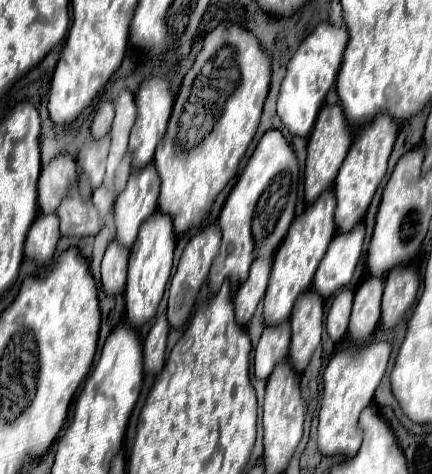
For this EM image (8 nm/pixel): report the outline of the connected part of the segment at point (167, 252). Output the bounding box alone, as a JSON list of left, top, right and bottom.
[125,212,175,328]

